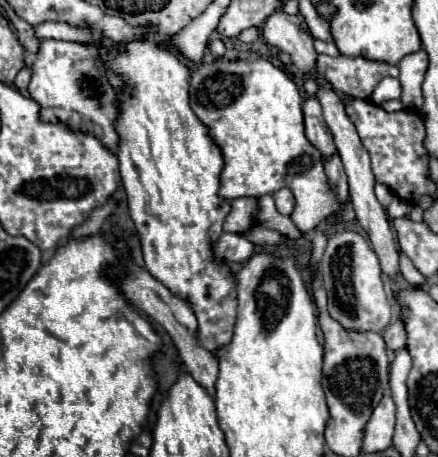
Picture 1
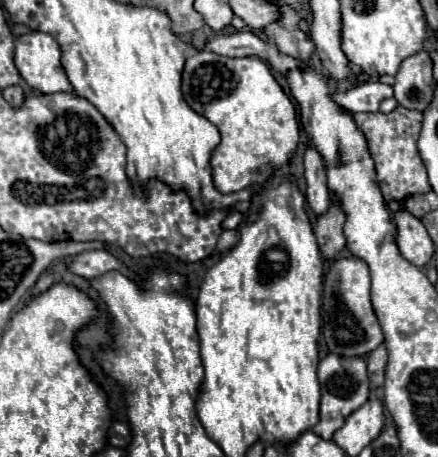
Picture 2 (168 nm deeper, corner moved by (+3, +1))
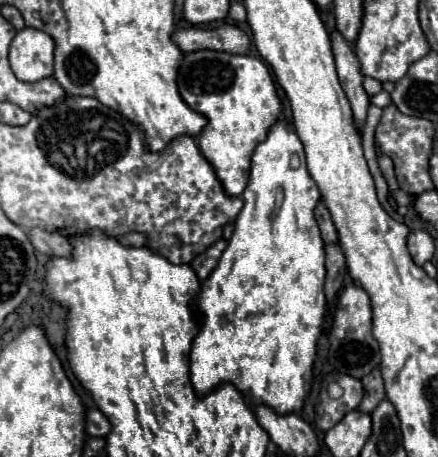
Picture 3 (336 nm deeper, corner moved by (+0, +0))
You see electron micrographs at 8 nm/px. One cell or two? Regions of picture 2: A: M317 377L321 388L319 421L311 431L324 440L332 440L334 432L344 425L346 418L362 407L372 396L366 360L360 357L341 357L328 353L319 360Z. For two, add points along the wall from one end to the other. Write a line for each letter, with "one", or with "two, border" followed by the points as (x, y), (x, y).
A: one

